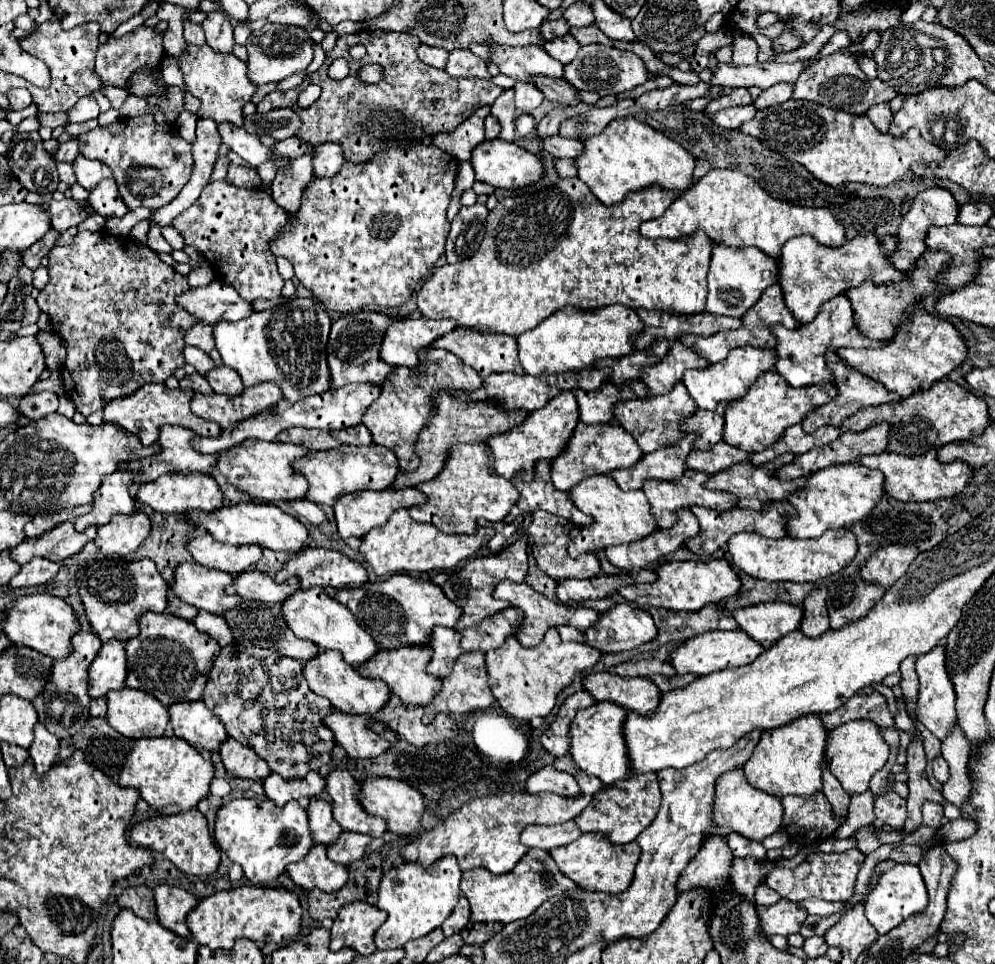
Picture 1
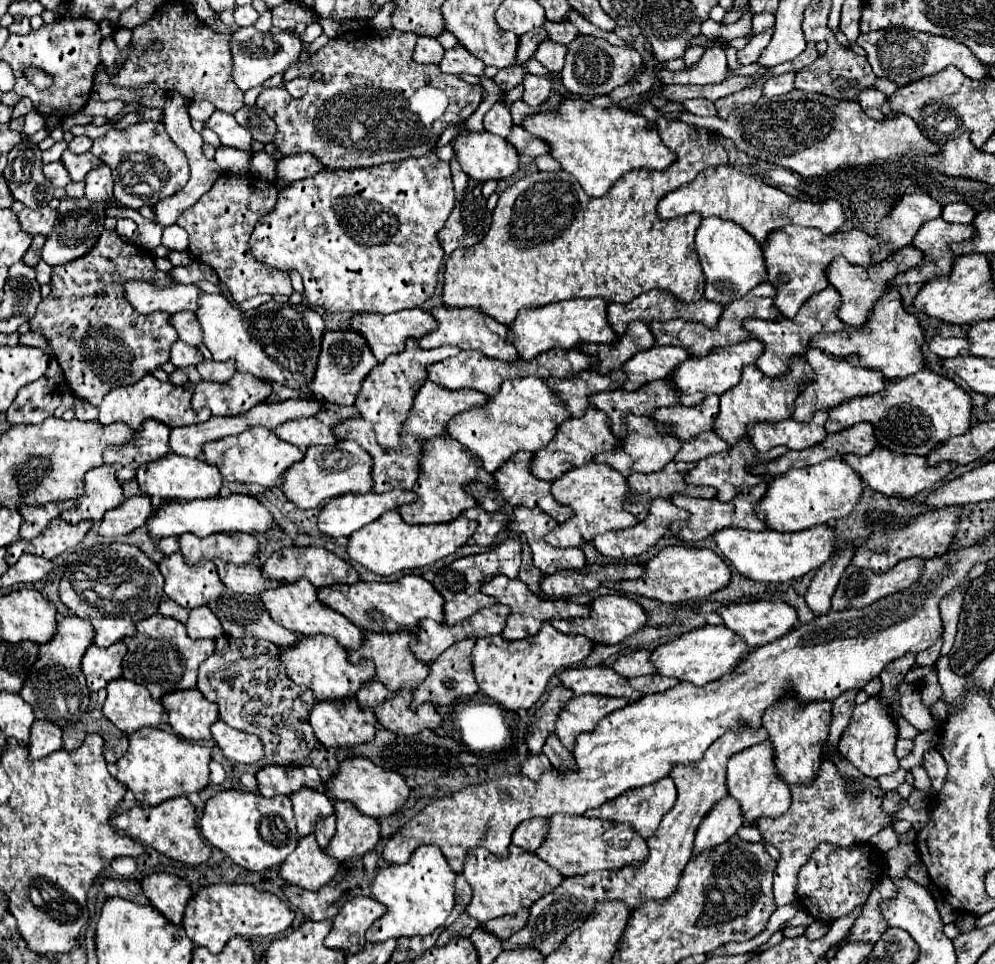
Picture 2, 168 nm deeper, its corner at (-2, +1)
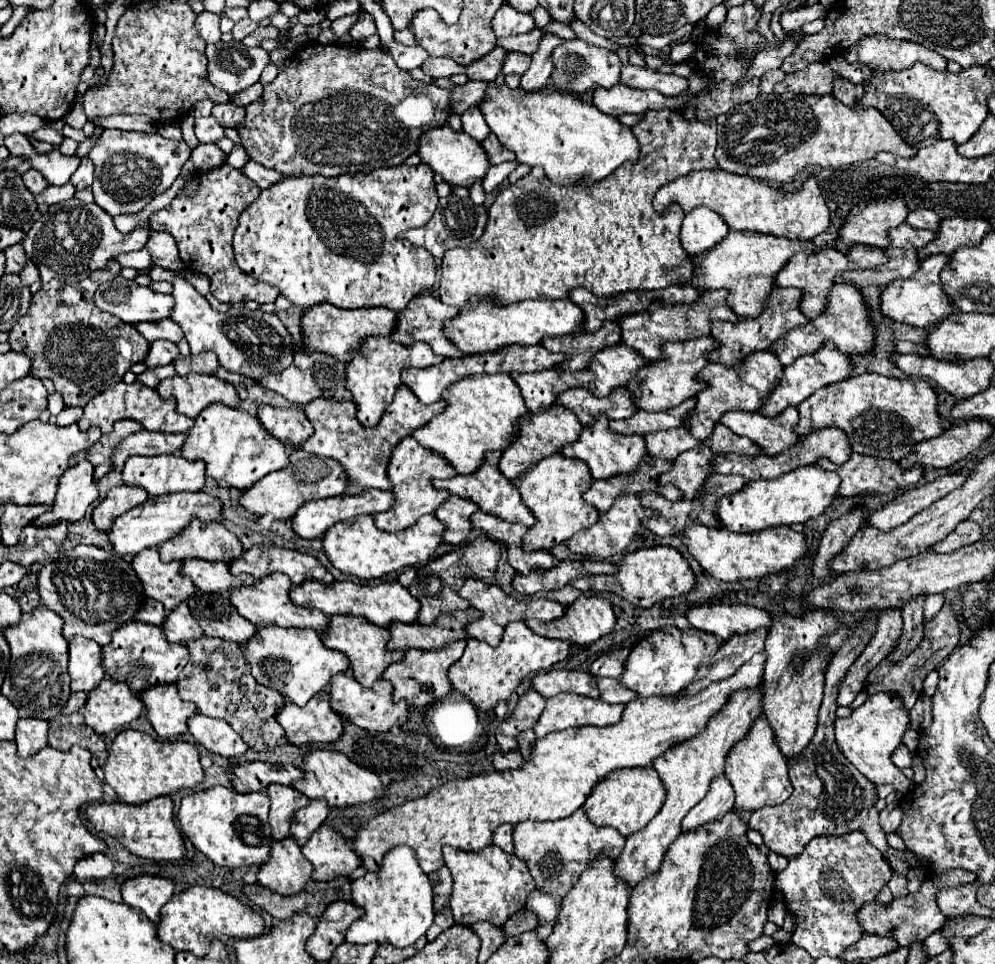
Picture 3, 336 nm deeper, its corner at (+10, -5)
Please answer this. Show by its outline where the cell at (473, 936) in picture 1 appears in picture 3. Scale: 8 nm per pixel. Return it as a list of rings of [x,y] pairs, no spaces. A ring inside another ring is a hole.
[[[521,909],[519,913],[513,913],[503,925],[501,925],[501,931],[505,933],[505,937],[517,937],[525,931],[533,931],[533,927],[537,925],[537,919],[531,911],[527,909]]]

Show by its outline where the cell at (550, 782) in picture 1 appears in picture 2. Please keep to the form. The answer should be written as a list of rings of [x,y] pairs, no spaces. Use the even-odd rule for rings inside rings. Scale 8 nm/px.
[[[529,753],[527,755],[527,759],[523,761],[523,765],[521,765],[521,773],[523,775],[527,775],[529,779],[533,779],[533,781],[537,781],[539,777],[541,777],[541,773],[545,773],[545,771],[549,771],[551,769],[551,763],[547,761],[547,757],[545,755],[541,755],[541,753]]]

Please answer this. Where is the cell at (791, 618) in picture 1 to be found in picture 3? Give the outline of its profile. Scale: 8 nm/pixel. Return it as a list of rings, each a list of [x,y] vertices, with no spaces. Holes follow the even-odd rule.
[[[715,603],[697,605],[687,611],[687,619],[695,629],[707,631],[721,641],[727,641],[729,637],[733,637],[733,633],[745,635],[745,633],[751,633],[761,627],[771,627],[771,615],[765,609],[751,607],[751,605],[715,605]]]

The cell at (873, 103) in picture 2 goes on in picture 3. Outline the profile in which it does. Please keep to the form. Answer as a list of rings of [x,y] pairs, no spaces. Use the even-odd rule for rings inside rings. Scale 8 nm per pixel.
[[[837,79],[833,87],[833,97],[851,109],[857,107],[857,103],[863,99],[863,93],[865,93],[863,85],[855,85],[849,79]]]

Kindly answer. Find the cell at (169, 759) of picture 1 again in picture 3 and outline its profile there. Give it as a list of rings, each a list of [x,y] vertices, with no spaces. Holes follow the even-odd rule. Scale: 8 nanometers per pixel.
[[[133,729],[121,731],[115,737],[103,771],[105,781],[115,789],[117,797],[129,805],[139,805],[181,789],[195,789],[203,781],[199,751],[195,745],[183,741],[155,741],[151,735]]]

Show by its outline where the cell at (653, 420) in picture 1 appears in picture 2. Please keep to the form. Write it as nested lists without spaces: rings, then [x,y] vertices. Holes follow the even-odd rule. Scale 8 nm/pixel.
[[[659,379],[659,381],[651,381],[647,385],[643,385],[643,389],[637,391],[623,391],[623,389],[615,389],[615,391],[603,391],[603,393],[595,393],[591,395],[591,405],[597,407],[599,411],[603,411],[609,419],[611,431],[617,437],[625,435],[625,425],[623,425],[623,415],[651,415],[657,407],[663,405],[675,405],[679,401],[675,389]]]

